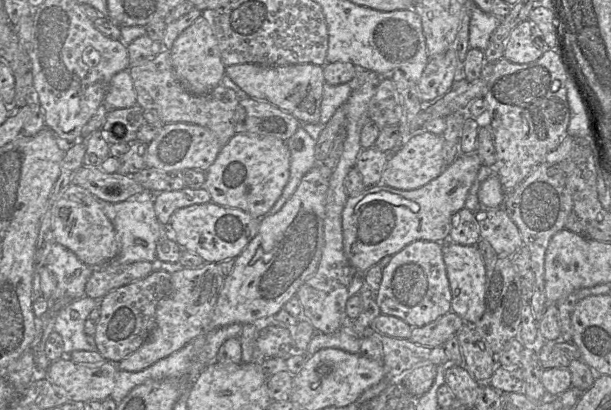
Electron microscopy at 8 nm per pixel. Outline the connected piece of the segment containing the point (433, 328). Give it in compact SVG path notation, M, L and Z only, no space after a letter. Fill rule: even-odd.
M450 311L425 326L412 328L409 340L426 347L443 346L450 337L456 336L464 323L462 318Z

